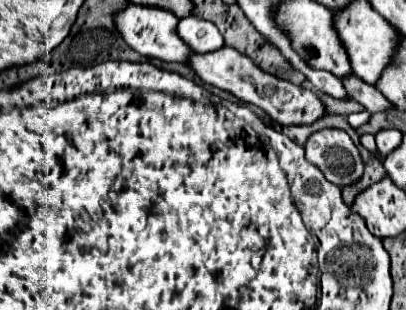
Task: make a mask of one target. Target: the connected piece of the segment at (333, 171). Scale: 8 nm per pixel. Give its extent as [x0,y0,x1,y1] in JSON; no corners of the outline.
[305,129,363,187]

